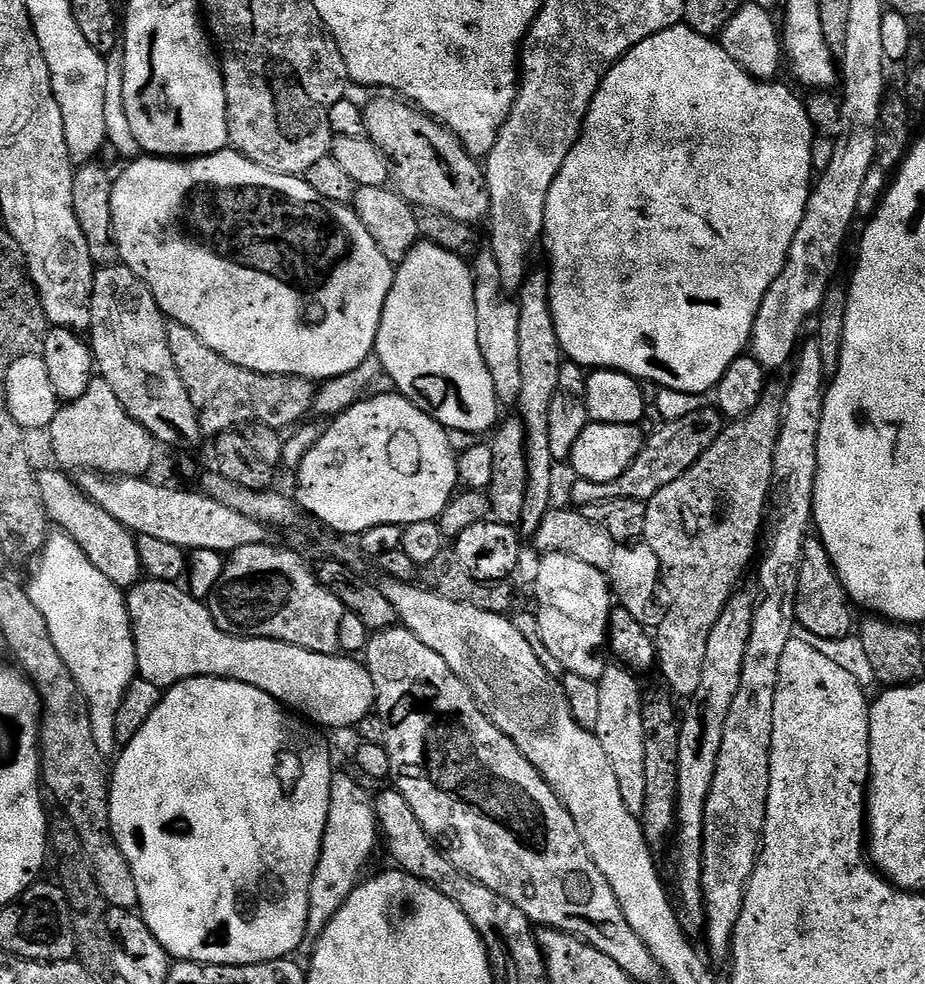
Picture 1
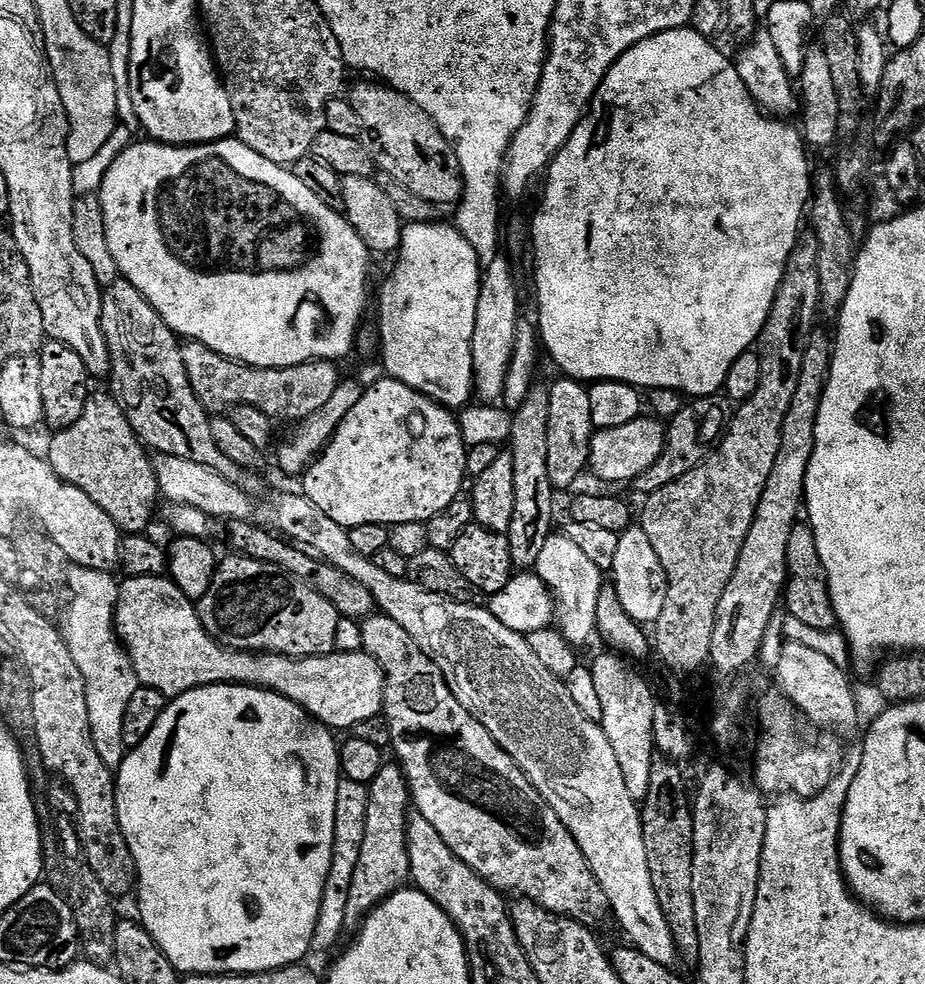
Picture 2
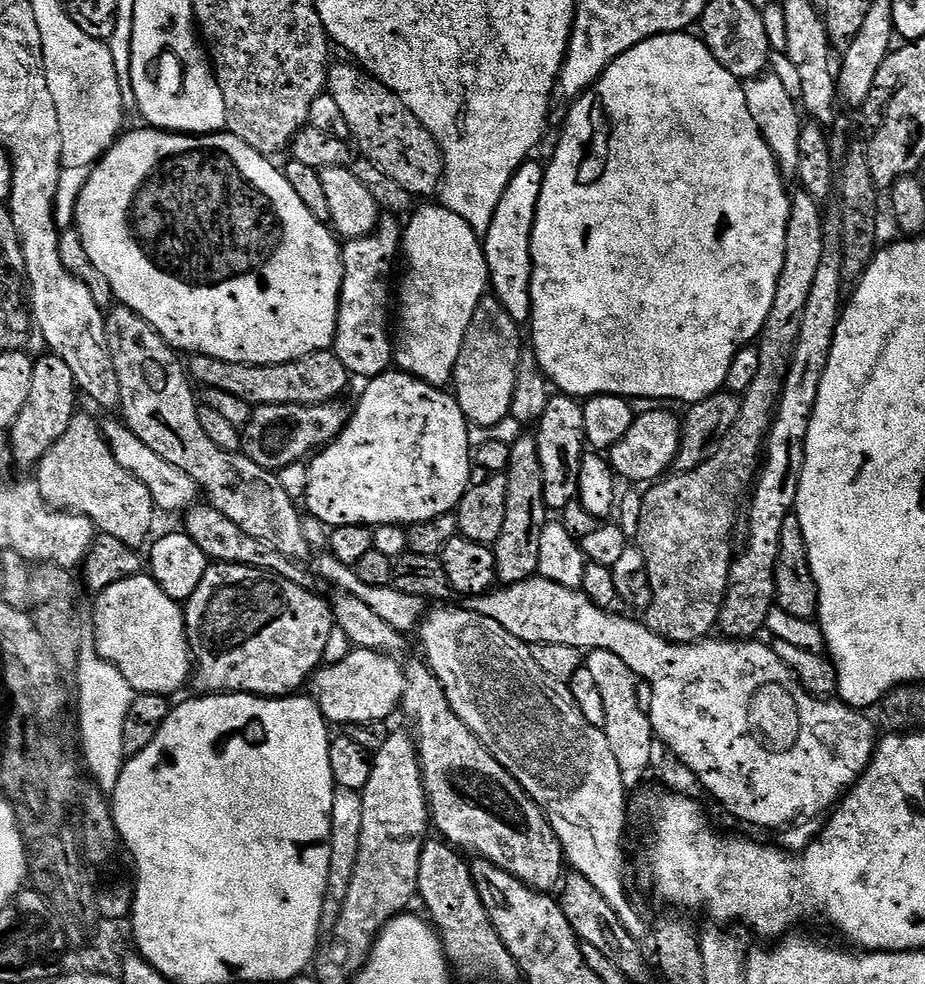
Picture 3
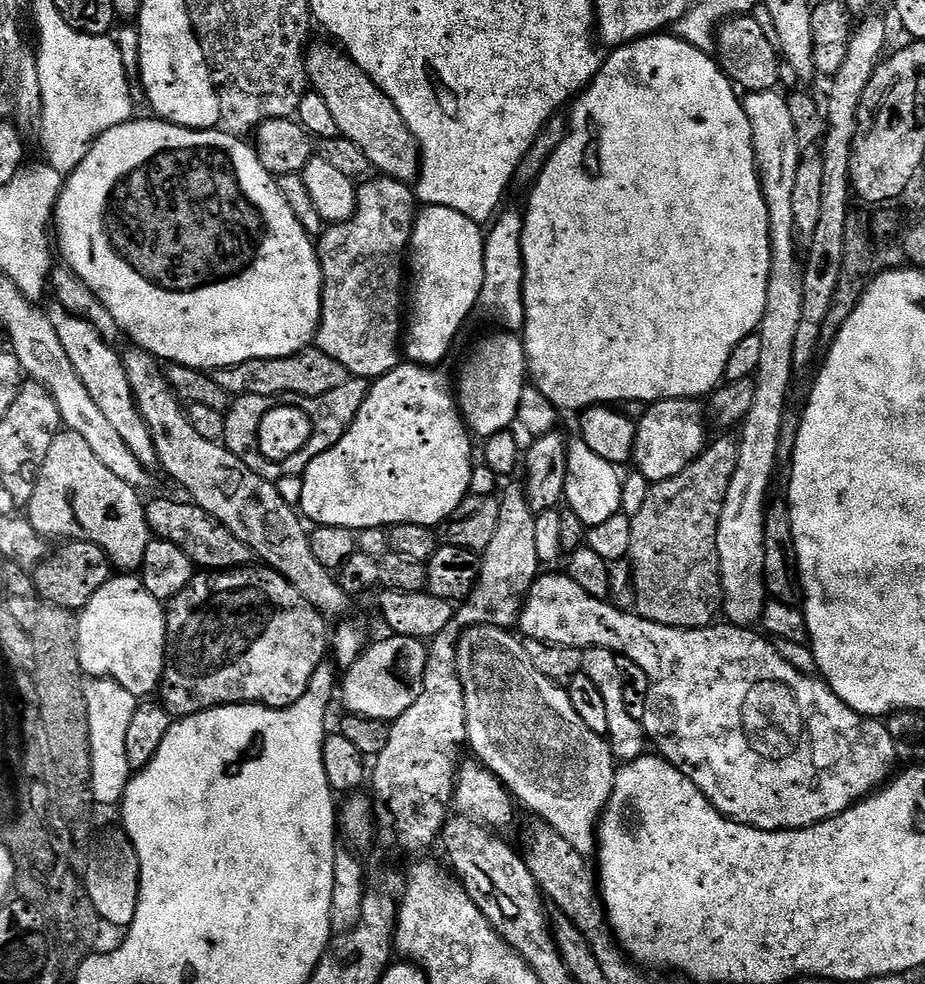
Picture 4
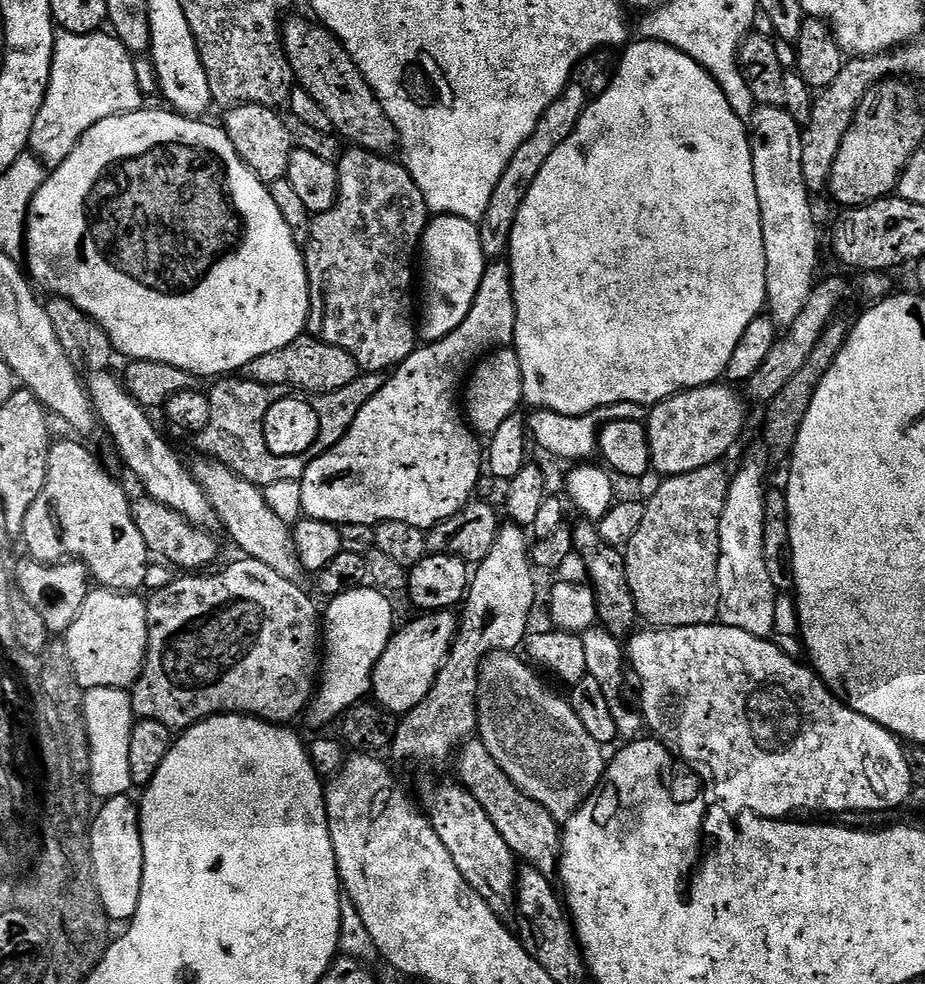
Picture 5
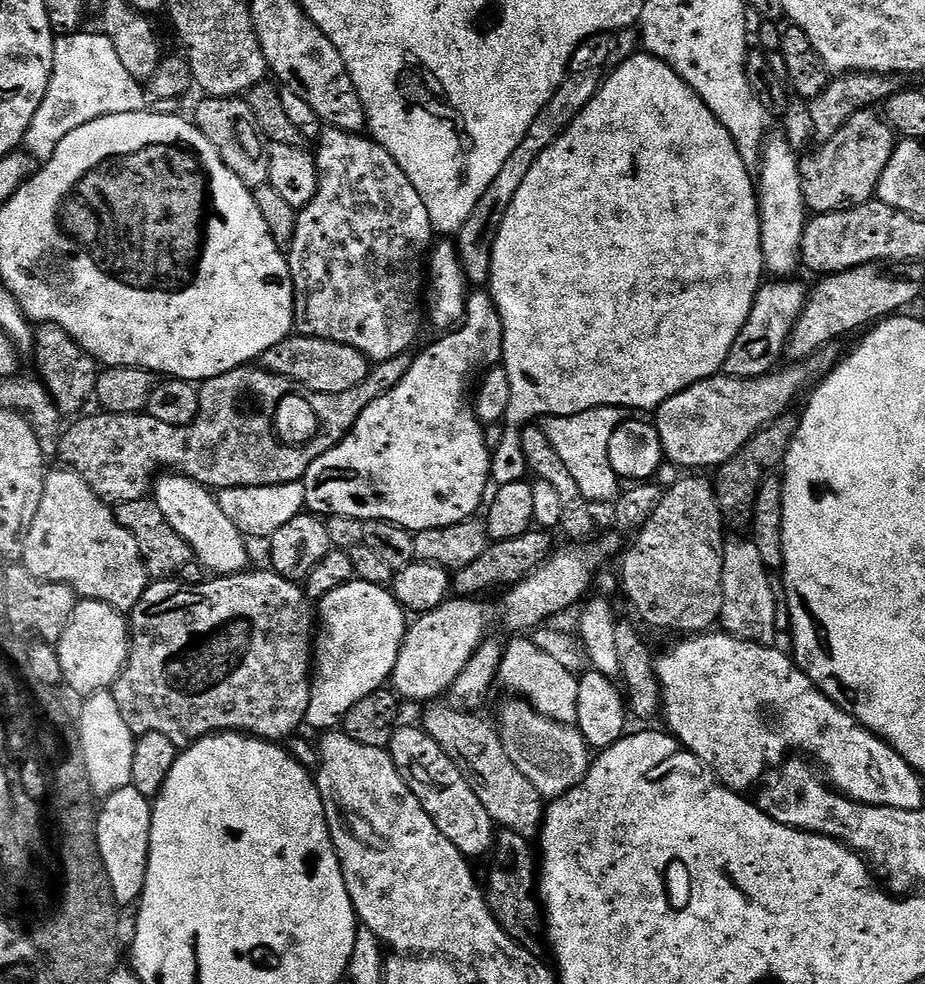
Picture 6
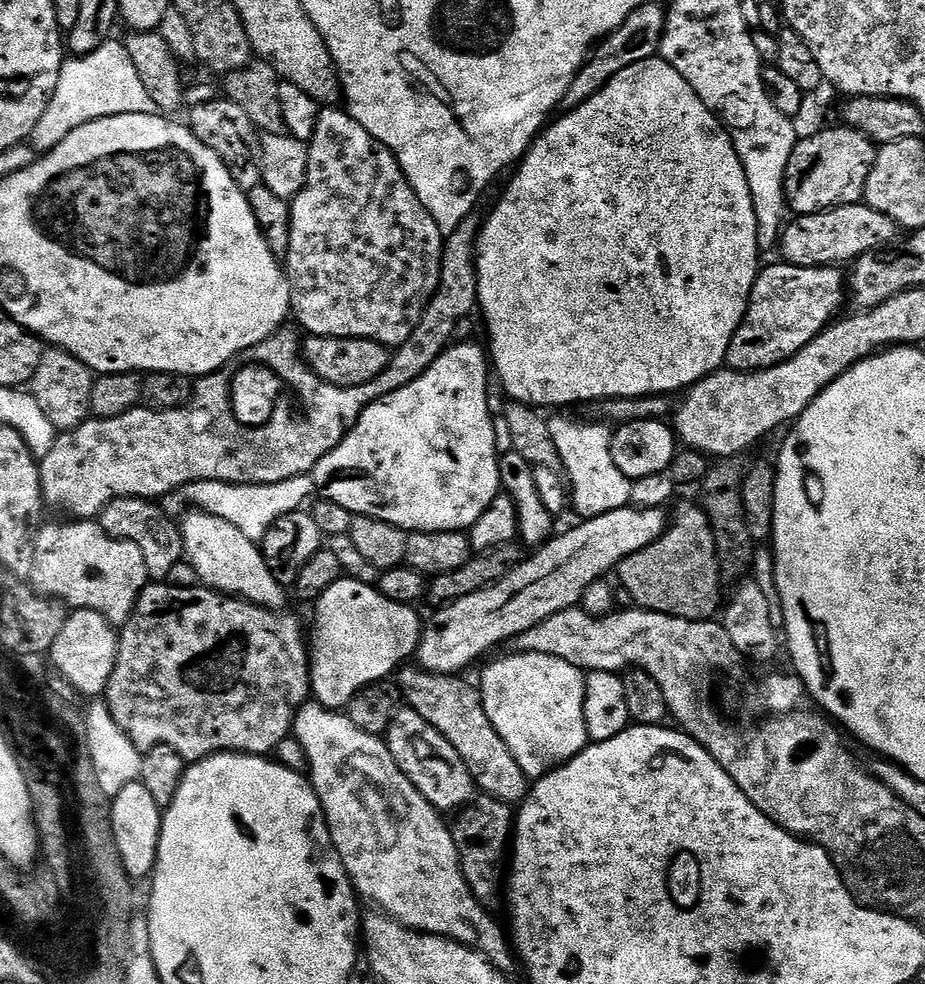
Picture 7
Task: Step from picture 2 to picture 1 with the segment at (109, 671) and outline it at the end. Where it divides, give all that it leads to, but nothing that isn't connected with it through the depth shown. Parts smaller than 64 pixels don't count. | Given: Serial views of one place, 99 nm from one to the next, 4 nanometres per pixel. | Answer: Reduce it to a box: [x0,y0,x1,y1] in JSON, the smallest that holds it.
[26,535,138,757]

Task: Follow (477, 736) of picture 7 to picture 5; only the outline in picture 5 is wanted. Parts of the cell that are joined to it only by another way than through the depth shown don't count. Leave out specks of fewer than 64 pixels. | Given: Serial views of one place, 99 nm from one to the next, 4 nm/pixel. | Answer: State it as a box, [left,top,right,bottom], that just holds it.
[455,738,562,878]

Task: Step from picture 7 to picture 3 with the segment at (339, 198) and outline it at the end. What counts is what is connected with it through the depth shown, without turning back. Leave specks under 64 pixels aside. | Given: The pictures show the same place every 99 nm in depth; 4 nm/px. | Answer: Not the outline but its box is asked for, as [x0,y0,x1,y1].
[336,215,402,378]

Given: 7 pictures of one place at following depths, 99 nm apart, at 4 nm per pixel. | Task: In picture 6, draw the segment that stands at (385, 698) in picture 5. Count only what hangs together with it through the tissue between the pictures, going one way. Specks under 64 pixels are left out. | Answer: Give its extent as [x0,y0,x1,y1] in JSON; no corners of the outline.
[390,598,494,702]

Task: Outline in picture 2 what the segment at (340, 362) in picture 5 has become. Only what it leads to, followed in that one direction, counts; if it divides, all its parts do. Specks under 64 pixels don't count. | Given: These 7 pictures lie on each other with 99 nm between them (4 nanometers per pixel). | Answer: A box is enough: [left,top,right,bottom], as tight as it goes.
[180,342,342,422]

